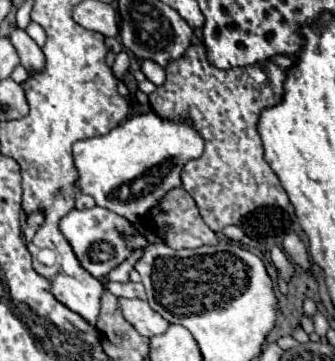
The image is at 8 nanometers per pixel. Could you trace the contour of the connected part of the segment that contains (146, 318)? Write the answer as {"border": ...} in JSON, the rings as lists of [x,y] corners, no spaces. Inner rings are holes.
{"border":[[[120,298],[118,300],[120,310],[124,312],[126,320],[142,334],[142,336],[158,336],[164,334],[170,326],[170,322],[166,322],[156,310],[150,308],[148,302],[144,300],[128,300],[128,298]]]}

